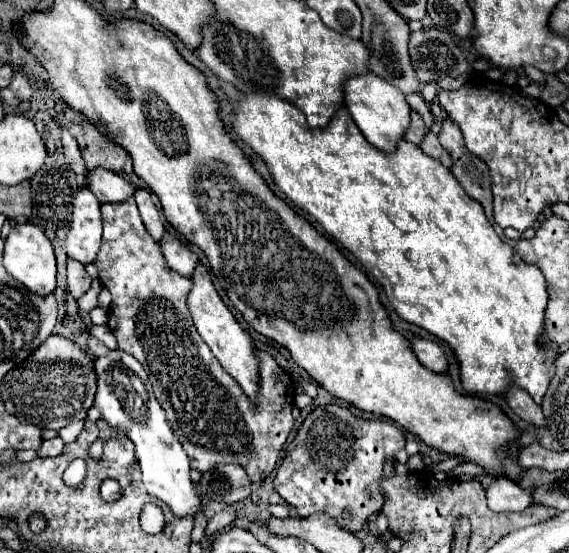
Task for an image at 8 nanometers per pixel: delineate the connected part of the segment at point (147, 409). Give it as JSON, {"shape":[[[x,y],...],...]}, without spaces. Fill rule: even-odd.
{"shape":[[[114,349],[104,357],[96,357],[94,369],[98,381],[94,405],[112,429],[118,429],[136,445],[136,459],[140,461],[146,491],[154,497],[160,497],[160,501],[164,501],[174,511],[174,515],[194,515],[202,501],[188,475],[190,459],[166,423],[166,415],[154,397],[144,367],[132,355]]]}

